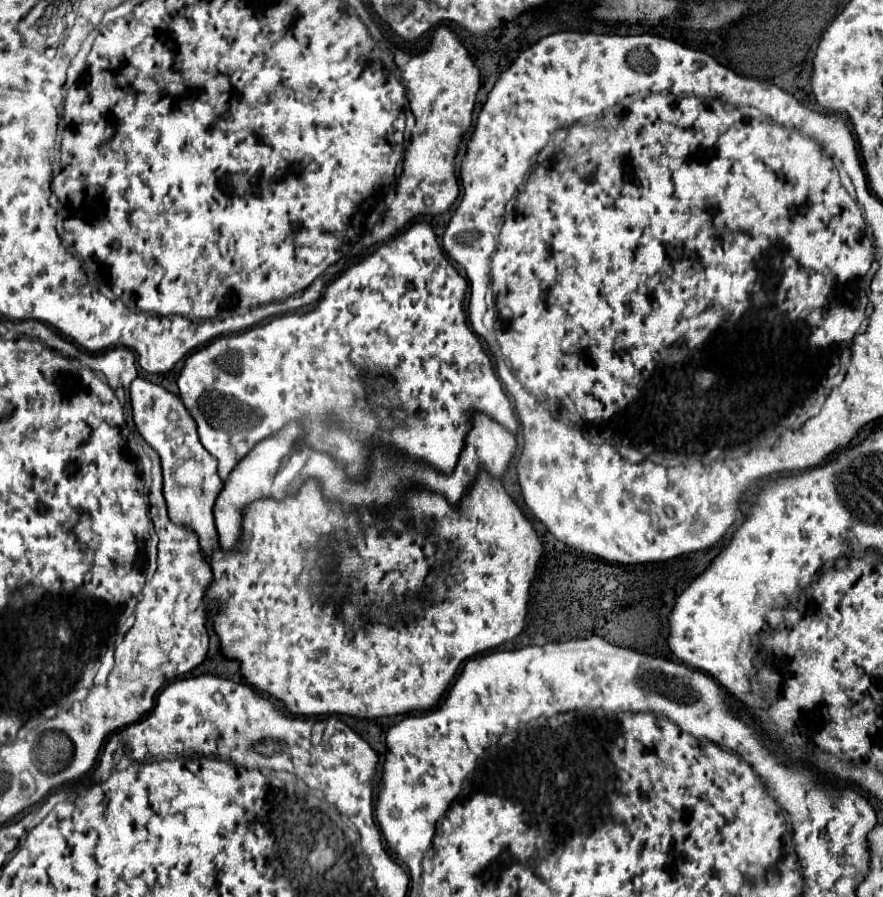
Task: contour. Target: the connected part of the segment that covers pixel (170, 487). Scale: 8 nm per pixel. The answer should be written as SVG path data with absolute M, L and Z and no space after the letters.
M137 378L131 384L131 406L139 434L161 458L163 496L171 522L195 530L203 558L205 562L211 562L211 554L219 550L219 538L213 522L213 504L217 492L223 488L223 482L217 476L217 460L213 460L213 456L209 456L209 452L205 452L203 444L199 442L197 424L189 416L179 396L143 378Z

